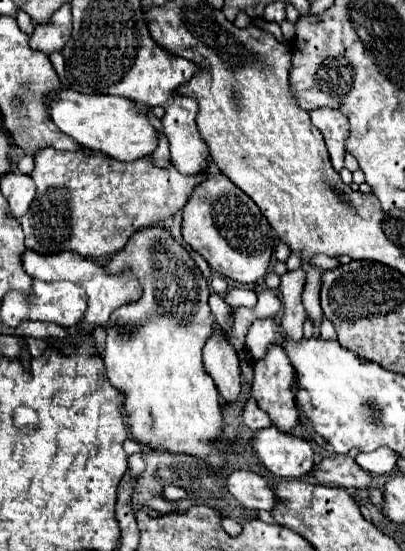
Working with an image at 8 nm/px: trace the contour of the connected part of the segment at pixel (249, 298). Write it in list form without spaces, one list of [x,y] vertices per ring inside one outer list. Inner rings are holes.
[[[232,288],[230,292],[224,294],[224,300],[232,308],[238,308],[238,306],[254,306],[256,304],[256,292],[246,290],[246,288]]]

